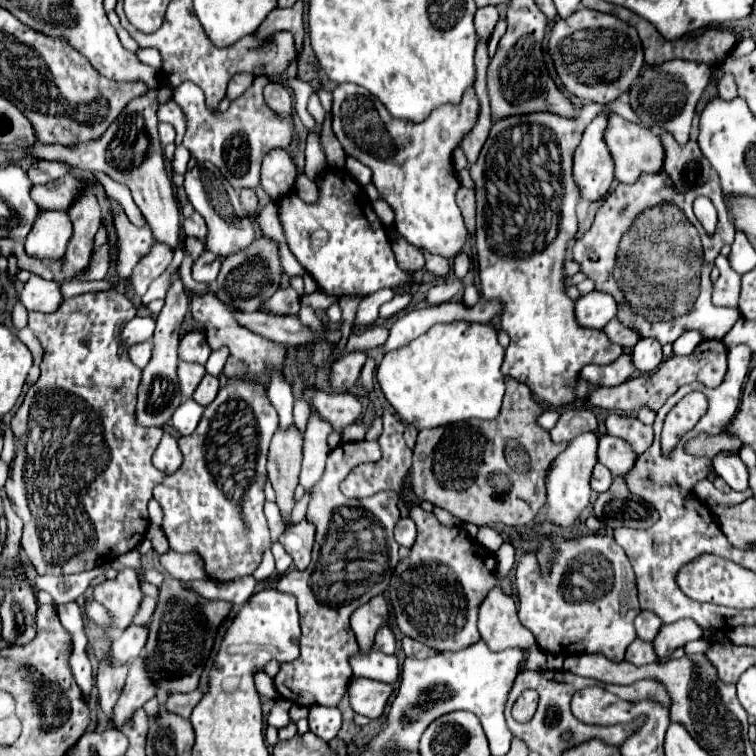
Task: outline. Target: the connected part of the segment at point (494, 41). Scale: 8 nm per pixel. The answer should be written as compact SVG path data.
M499 18L497 26L495 26L495 32L493 32L491 40L489 40L489 58L493 58L493 56L495 56L495 50L497 50L497 44L499 44L501 36L505 34L505 28L507 28L507 20L505 20L505 18Z

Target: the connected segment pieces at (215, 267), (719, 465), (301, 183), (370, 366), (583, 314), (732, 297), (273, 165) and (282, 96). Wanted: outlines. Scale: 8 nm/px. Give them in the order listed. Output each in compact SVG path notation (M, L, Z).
M203 252L195 264L193 264L193 278L197 282L205 282L205 284L213 284L213 280L217 278L221 268L221 258L213 252Z
M719 452L713 458L713 466L719 476L727 476L727 482L733 482L733 490L743 492L749 488L749 470L739 458L739 454Z
M299 174L295 180L295 188L297 194L301 196L301 200L305 200L307 204L311 204L313 200L317 200L317 186L313 180L309 180L305 174Z
M369 358L367 362L365 362L365 366L363 366L363 372L361 372L359 381L361 385L368 391L374 389L374 377L376 373L377 365L373 362L373 358Z
M589 292L575 302L577 322L585 328L605 328L617 316L617 302L605 292Z
M720 254L714 265L719 269L719 278L713 284L713 304L717 306L737 306L741 276L729 266L727 257Z
M273 148L263 158L261 186L273 200L279 200L281 196L291 192L295 176L297 176L297 164L287 148Z
M269 80L265 86L265 102L279 114L291 116L291 94L277 80Z

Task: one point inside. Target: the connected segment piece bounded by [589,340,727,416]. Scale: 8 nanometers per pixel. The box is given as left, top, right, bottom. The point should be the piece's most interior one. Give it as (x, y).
(707, 363)

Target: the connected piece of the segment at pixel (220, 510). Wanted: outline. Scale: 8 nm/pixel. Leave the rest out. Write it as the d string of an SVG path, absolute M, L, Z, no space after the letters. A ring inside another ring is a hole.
M229 382L225 384L217 398L205 408L201 424L189 436L179 438L179 448L183 452L181 468L167 476L153 492L153 498L163 508L163 532L169 540L169 546L177 552L195 550L205 562L205 574L217 582L231 582L235 578L251 576L261 556L271 548L271 534L267 518L263 514L265 494L263 486L267 480L265 462L269 452L269 442L277 428L277 412L265 398L265 392L257 384Z

